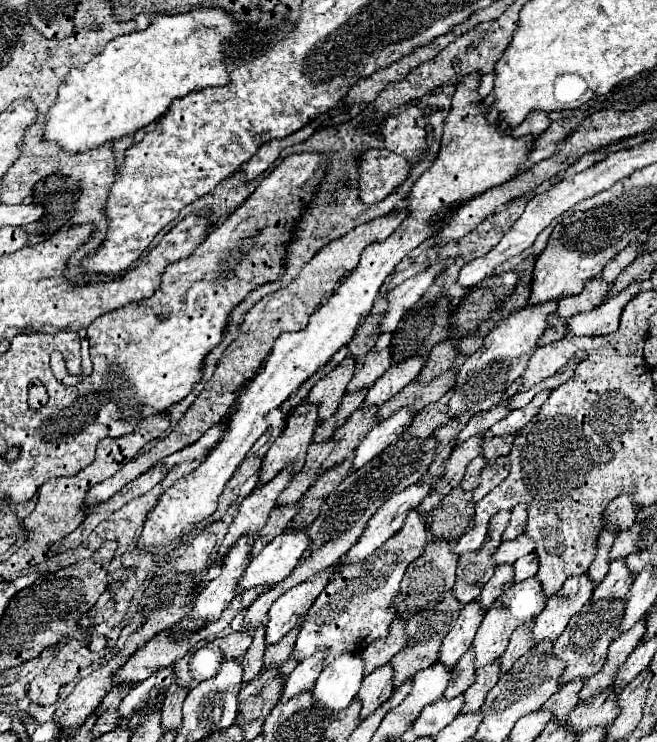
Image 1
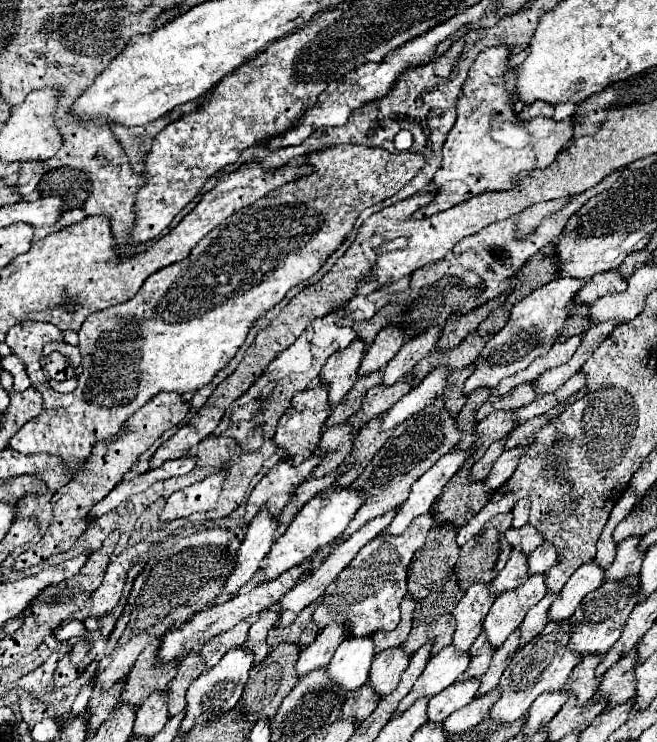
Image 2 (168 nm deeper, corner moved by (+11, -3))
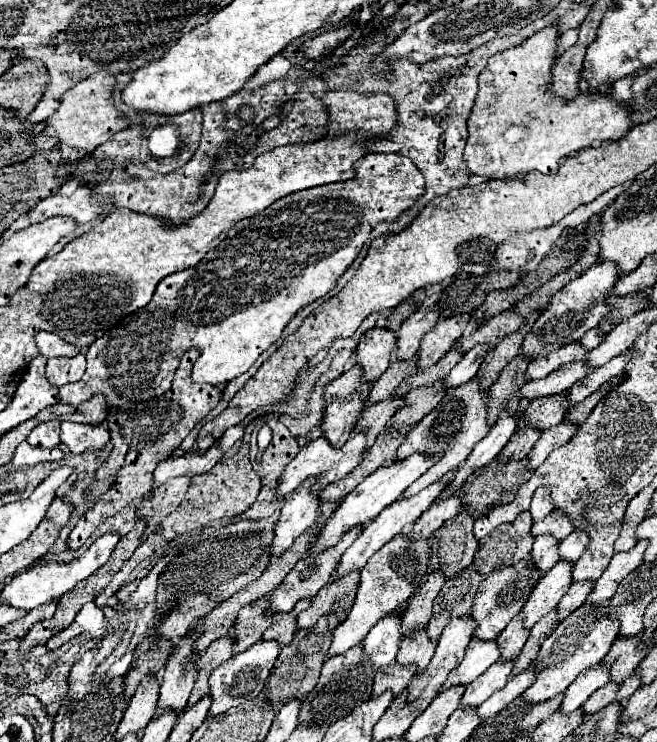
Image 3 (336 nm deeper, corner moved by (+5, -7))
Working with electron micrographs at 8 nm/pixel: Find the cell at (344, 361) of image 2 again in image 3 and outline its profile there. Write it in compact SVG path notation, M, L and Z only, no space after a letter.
M373 327L371 331L367 331L363 337L361 337L361 343L357 347L357 363L363 365L363 373L369 381L377 381L385 371L387 367L391 365L391 361L395 359L395 349L397 349L397 333L391 331L391 329L385 329L385 327Z

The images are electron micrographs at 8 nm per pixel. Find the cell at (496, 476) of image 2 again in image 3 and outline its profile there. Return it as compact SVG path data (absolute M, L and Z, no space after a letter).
M559 423L551 429L543 431L543 437L535 443L535 449L531 449L529 457L529 471L533 471L551 451L555 451L561 445L567 445L579 431L579 425L573 423Z

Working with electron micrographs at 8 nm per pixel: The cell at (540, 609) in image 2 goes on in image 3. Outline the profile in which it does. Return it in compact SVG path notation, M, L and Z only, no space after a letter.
M579 581L579 583L571 585L571 589L565 593L561 603L557 605L557 609L559 609L559 621L563 621L567 615L571 615L577 607L581 607L585 603L585 599L589 597L593 585L595 585L593 581Z

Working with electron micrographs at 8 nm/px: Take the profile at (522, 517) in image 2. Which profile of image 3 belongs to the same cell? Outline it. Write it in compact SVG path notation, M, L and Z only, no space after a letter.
M539 487L533 495L533 501L531 501L531 515L533 515L533 521L539 521L543 517L547 517L551 511L555 509L553 501L551 501L551 491L547 487Z

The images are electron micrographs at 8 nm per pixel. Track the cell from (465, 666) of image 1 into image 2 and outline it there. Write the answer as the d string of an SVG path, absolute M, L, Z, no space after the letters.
M481 633L467 653L469 653L469 657L471 657L471 663L469 663L469 667L465 669L463 677L459 677L459 681L465 681L465 679L469 679L469 677L471 677L471 679L479 679L479 677L487 671L489 661L491 661L495 649L487 643L485 635Z

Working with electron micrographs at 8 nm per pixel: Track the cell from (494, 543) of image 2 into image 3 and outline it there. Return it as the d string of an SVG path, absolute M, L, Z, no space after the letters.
M529 511L521 513L513 523L499 525L495 531L491 531L487 537L483 537L479 541L479 549L475 553L473 567L477 567L479 573L483 577L487 577L499 565L513 565L513 563L521 561L523 557L527 557L531 553L531 547L533 547L533 541L535 541L535 537L531 535L531 525L533 525L533 519L531 519L531 513Z

